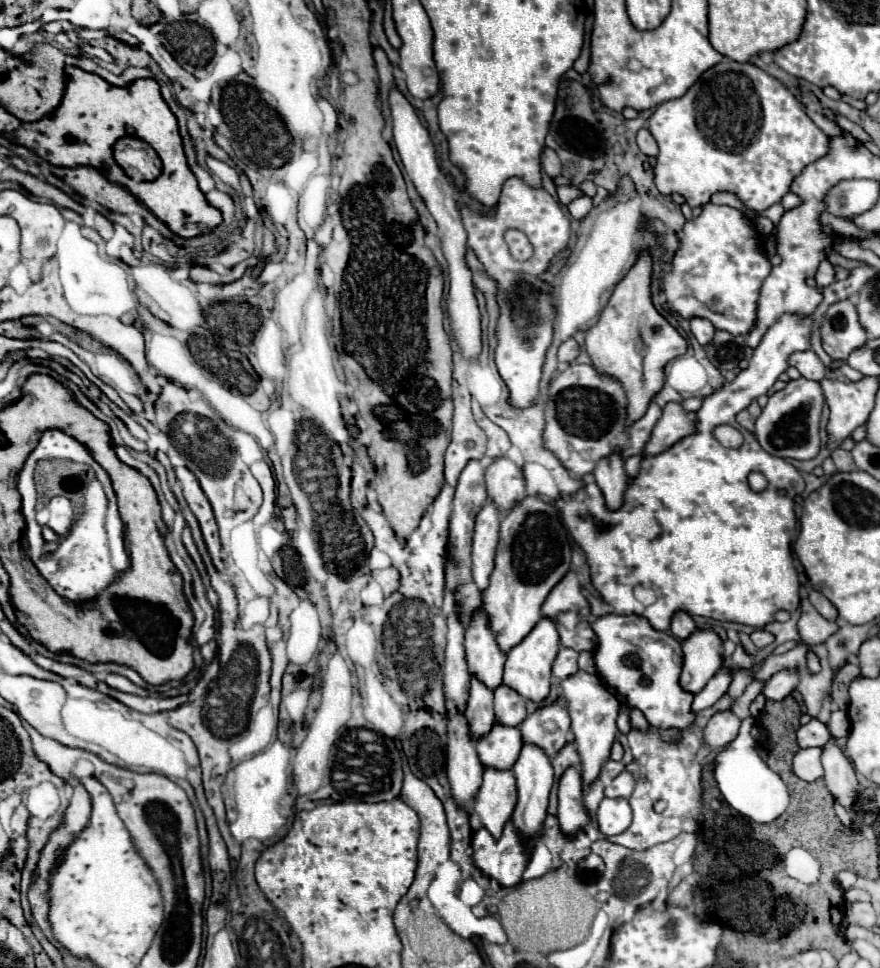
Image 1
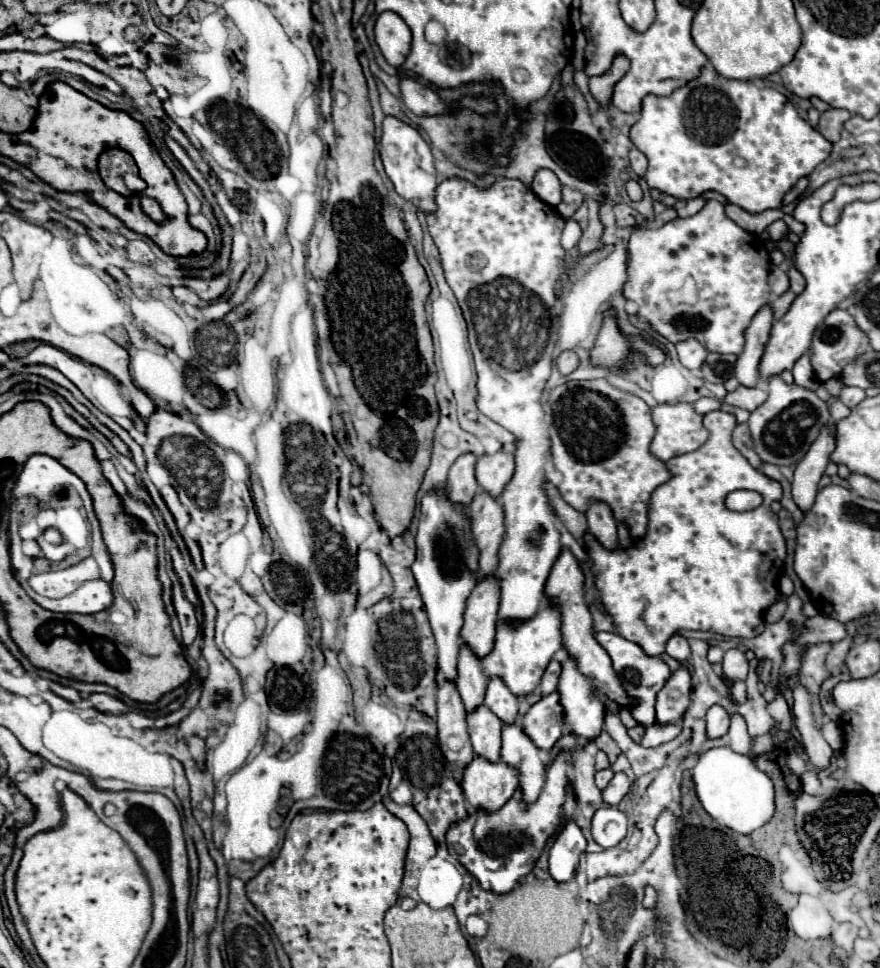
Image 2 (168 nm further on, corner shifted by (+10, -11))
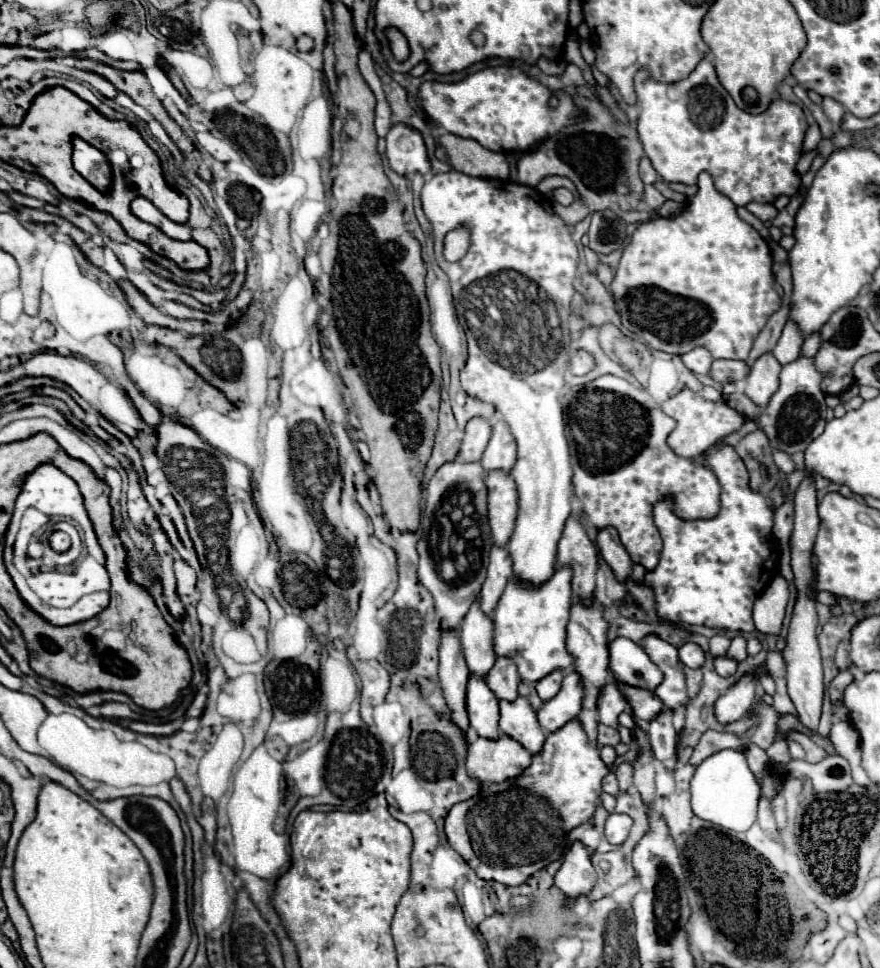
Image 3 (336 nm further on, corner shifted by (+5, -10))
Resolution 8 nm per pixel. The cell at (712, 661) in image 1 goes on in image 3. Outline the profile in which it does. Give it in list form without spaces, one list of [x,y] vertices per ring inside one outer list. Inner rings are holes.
[[[665,708],[647,726],[653,756],[659,760],[673,758],[677,752],[677,730],[673,728],[673,714],[675,712],[671,708]]]

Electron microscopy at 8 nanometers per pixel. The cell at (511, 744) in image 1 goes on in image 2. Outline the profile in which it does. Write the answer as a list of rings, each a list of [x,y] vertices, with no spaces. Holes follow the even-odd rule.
[[[478,705],[472,713],[468,713],[466,719],[474,753],[486,757],[488,761],[498,761],[502,743],[500,741],[502,721],[486,705]]]

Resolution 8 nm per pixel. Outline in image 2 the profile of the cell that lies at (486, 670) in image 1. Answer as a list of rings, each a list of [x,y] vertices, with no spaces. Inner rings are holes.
[[[494,575],[478,579],[476,589],[468,597],[464,627],[460,631],[462,643],[466,643],[478,657],[484,657],[492,651],[498,603],[500,603],[498,579]]]

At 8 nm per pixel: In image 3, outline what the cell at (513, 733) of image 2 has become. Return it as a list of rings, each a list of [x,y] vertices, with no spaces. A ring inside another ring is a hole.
[[[519,696],[515,702],[499,702],[501,708],[501,720],[499,730],[501,734],[517,740],[525,750],[529,750],[531,756],[539,754],[545,744],[545,732],[537,722],[535,710],[529,706],[529,702]]]

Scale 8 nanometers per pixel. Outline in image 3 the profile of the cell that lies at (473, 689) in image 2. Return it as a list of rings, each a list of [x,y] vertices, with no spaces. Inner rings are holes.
[[[479,600],[467,612],[459,628],[459,642],[463,646],[463,656],[471,674],[487,678],[497,656],[491,644],[493,620],[479,610]]]

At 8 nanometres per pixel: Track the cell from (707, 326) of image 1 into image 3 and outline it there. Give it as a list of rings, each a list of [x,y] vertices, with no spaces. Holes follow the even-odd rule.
[[[693,348],[691,352],[683,354],[681,360],[693,374],[709,374],[713,356],[711,356],[711,352],[707,348]]]

